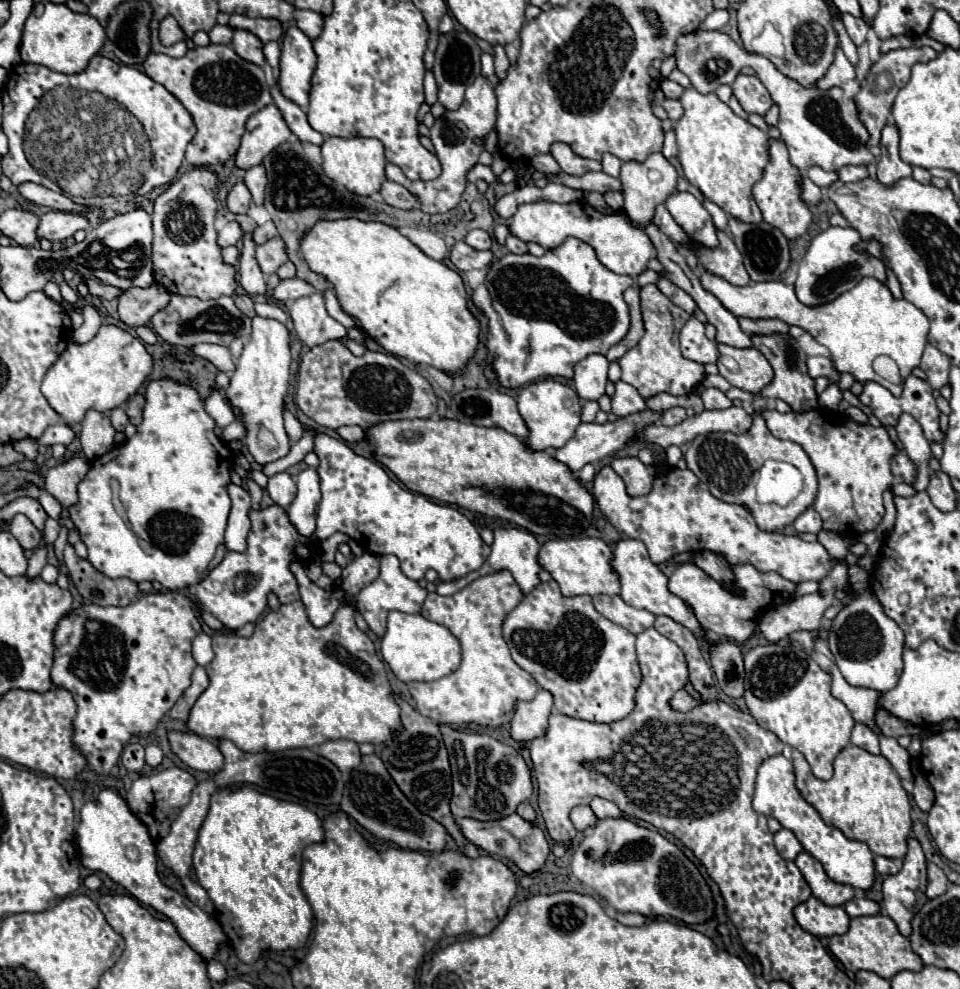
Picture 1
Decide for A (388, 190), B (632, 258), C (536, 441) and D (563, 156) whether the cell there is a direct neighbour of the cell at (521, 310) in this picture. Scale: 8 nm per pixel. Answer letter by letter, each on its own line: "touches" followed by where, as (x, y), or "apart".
A: apart
B: touches (595, 255)
C: touches (537, 380)
D: apart

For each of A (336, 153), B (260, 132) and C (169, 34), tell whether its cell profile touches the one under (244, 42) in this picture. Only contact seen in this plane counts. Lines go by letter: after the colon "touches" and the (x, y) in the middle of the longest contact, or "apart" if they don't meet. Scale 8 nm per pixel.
A: apart
B: apart
C: apart

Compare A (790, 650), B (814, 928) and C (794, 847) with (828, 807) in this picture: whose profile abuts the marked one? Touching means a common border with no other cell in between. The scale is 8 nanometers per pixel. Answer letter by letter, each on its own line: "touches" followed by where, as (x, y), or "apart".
A: touches (811, 768)
B: apart
C: apart

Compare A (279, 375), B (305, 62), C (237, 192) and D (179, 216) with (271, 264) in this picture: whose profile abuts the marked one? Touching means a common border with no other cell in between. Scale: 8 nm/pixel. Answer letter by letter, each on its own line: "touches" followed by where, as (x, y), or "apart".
A: apart
B: apart
C: apart
D: apart

